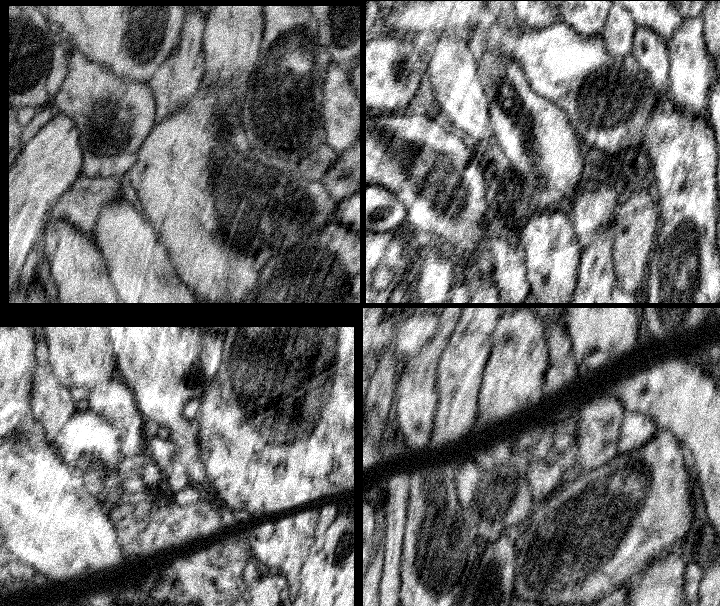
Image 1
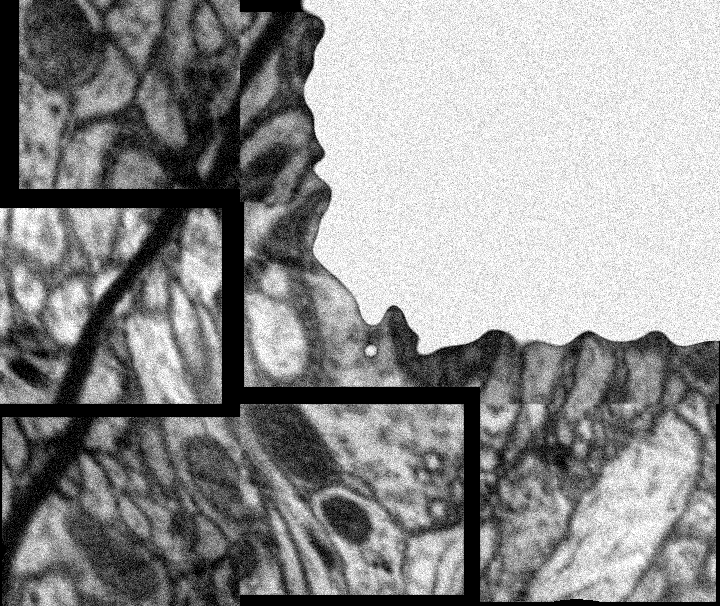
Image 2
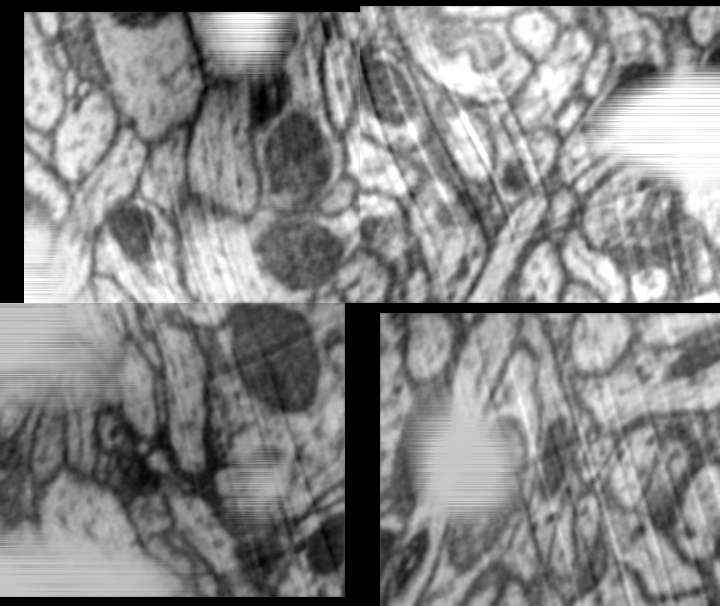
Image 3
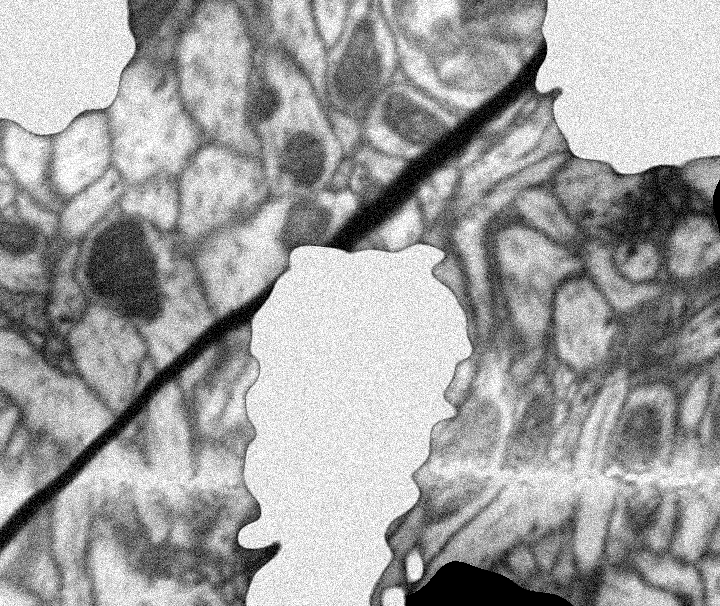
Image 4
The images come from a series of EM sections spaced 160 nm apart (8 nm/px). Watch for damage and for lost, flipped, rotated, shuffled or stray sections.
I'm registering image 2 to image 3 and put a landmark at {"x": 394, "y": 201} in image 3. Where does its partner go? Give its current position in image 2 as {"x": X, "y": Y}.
{"x": 289, "y": 187}

